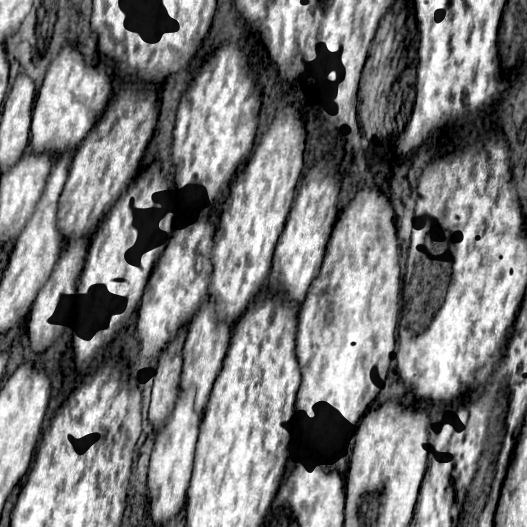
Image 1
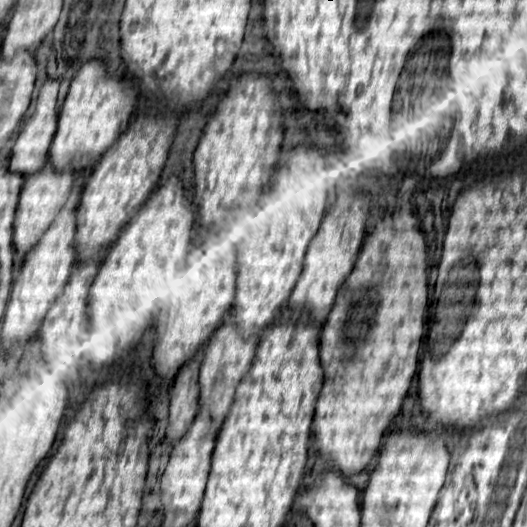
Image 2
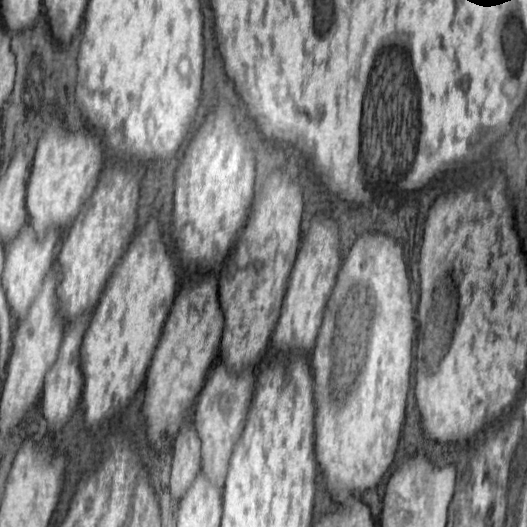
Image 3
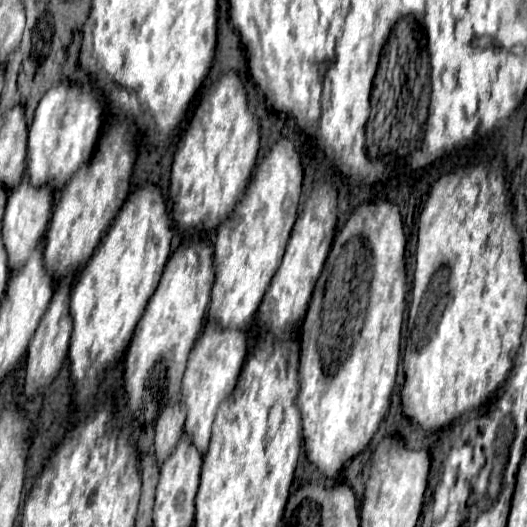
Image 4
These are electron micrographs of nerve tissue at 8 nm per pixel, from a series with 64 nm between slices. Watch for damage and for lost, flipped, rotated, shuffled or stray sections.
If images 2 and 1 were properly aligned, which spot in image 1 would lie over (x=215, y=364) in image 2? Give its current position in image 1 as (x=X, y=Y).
(x=195, y=363)

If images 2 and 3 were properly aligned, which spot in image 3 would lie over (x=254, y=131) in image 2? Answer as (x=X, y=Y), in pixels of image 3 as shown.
(x=224, y=156)

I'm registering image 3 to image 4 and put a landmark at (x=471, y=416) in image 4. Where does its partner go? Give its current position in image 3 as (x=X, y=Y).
(x=489, y=443)

